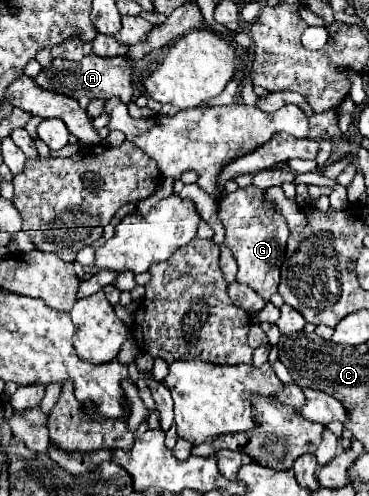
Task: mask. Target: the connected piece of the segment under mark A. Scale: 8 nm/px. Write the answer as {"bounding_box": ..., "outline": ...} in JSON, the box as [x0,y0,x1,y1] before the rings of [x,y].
{"bounding_box":[34,53,134,107],"outline":[[[90,53],[82,57],[80,61],[68,61],[68,59],[52,59],[50,67],[40,69],[40,73],[34,77],[34,83],[42,89],[70,95],[82,103],[82,107],[88,107],[92,99],[112,99],[118,97],[124,105],[130,103],[134,93],[132,83],[132,67],[126,57],[100,57],[96,53]]]}

